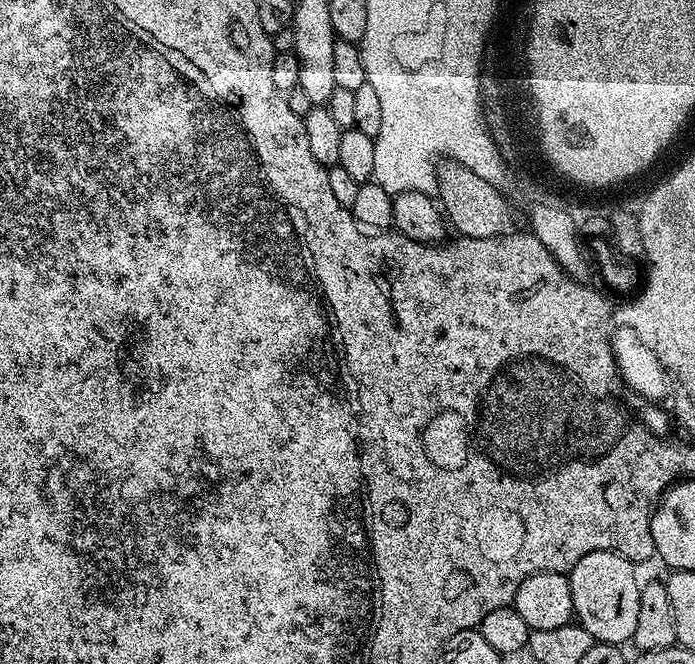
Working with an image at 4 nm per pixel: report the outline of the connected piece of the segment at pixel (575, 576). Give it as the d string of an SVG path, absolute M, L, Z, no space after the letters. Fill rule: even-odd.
M595 552L586 554L572 571L567 573L572 595L572 610L575 619L591 634L593 641L602 644L627 645L634 634L634 626L638 626L638 606L640 605L641 581L636 581L637 565L620 556L617 552Z

